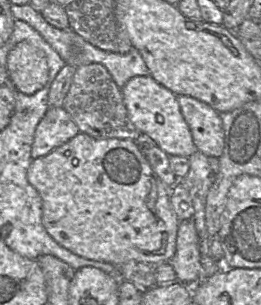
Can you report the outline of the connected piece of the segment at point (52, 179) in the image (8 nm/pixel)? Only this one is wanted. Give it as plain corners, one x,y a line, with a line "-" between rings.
79,132
65,144
31,161
27,179
42,200
42,221
62,247
85,259
121,266
129,261
149,265
170,262
176,252
180,220
170,203
170,189
152,170
131,139
97,139

